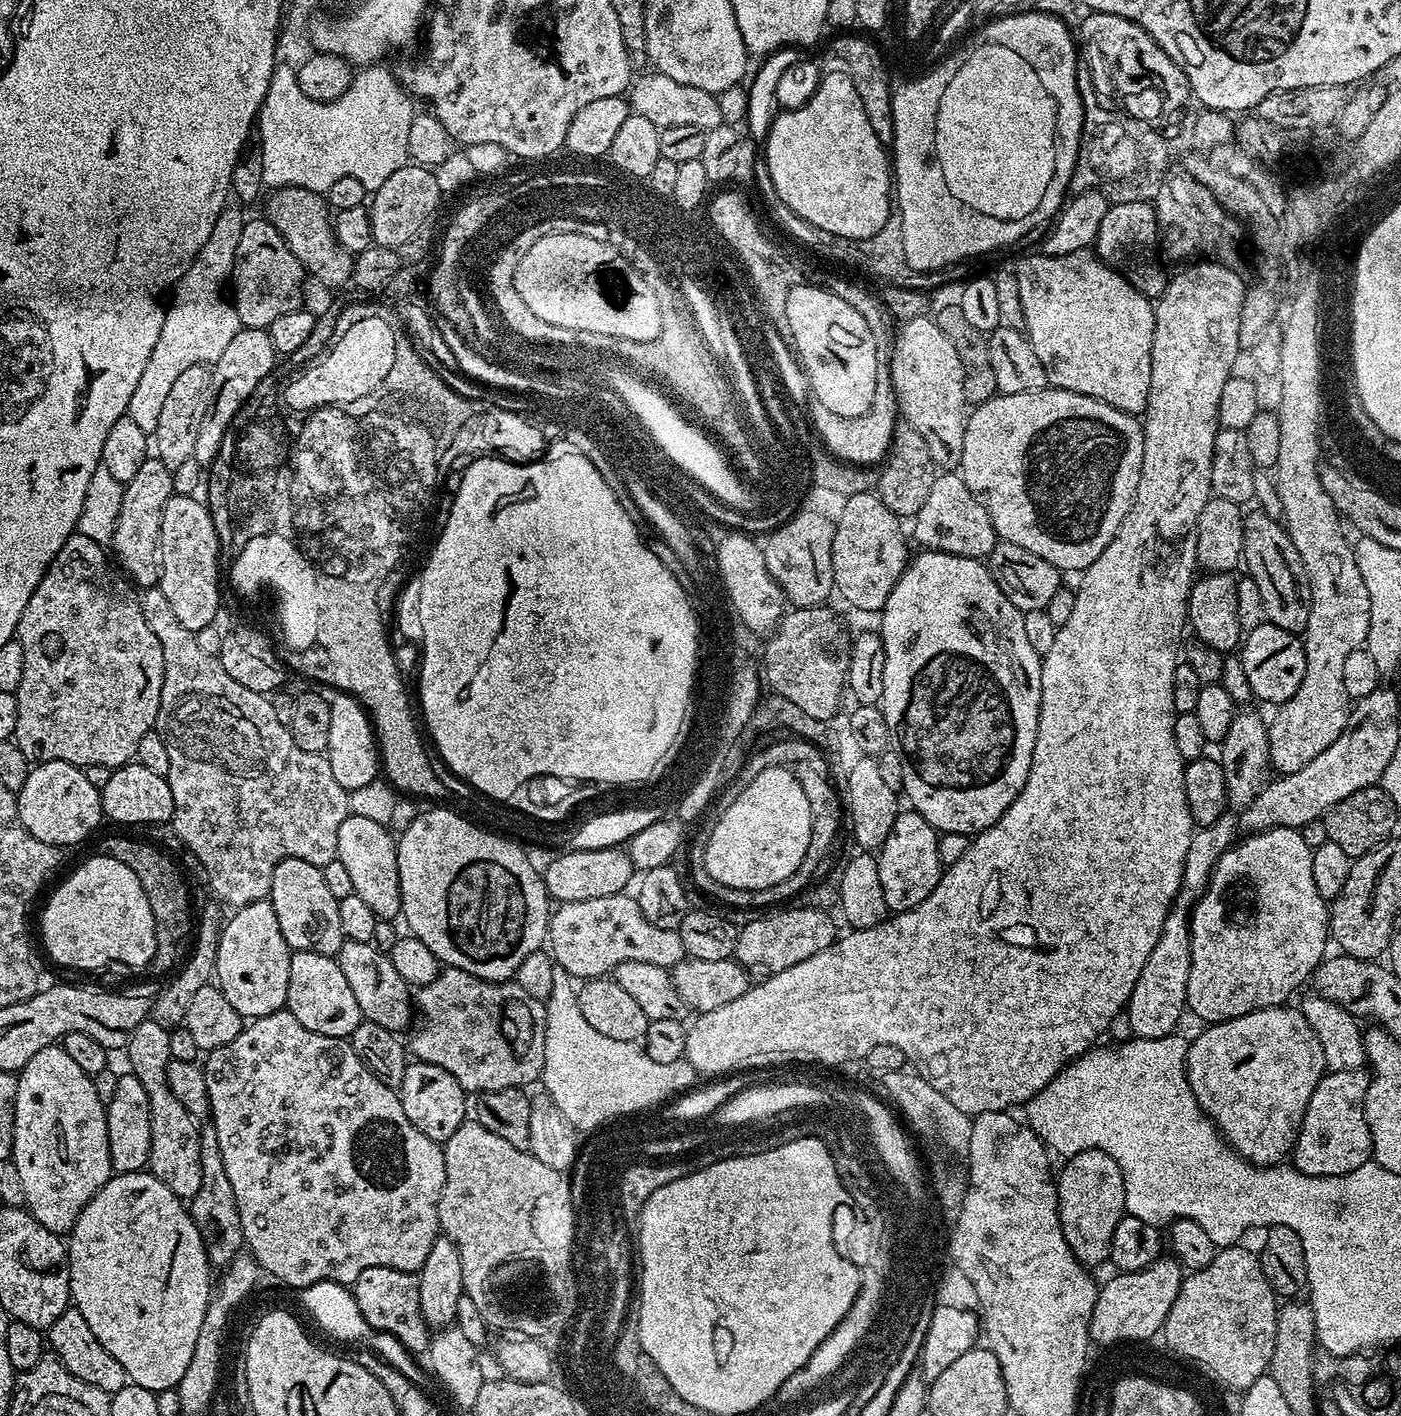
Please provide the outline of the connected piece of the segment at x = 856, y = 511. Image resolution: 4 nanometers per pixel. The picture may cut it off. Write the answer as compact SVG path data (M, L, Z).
M875 491L864 492L854 494L853 496L847 497L843 501L844 504L840 508L840 517L835 517L834 523L836 529L834 530L834 542L832 543L832 569L834 570L834 592L838 597L841 596L846 603L852 608L857 608L860 612L873 612L873 614L879 613L884 607L886 598L890 598L890 590L894 590L894 586L898 586L898 582L902 578L902 574L908 568L908 561L910 559L910 551L908 552L908 544L904 541L904 532L900 529L902 524L901 517L895 516L893 512L880 501L879 495Z

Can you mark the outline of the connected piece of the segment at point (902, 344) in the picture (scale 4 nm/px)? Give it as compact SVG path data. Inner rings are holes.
M919 316L910 322L901 325L901 332L895 337L891 357L891 382L894 386L897 402L897 411L901 419L918 430L918 434L926 441L929 447L931 460L941 471L955 471L961 462L962 442L967 424L968 405L963 393L963 379L965 378L958 353L950 340L940 330L935 319L928 316Z

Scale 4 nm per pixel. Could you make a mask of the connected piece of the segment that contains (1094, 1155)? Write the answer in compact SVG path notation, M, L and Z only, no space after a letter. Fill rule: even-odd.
M1097 1148L1069 1156L1063 1164L1064 1169L1061 1172L1059 1169L1055 1177L1062 1234L1066 1234L1066 1242L1081 1264L1093 1266L1092 1264L1105 1263L1111 1254L1114 1230L1117 1229L1119 1220L1126 1215L1122 1170L1118 1162L1110 1158L1110 1154Z

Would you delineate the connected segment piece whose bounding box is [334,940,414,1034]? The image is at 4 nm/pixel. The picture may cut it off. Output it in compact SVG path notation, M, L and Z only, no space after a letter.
M345 940L334 959L342 966L342 974L346 974L346 983L358 1002L361 1017L378 1022L378 1026L386 1026L386 1030L391 1032L403 1033L403 1028L411 1022L412 1016L414 1020L414 996L402 974L394 970L391 955L385 954L375 943Z

